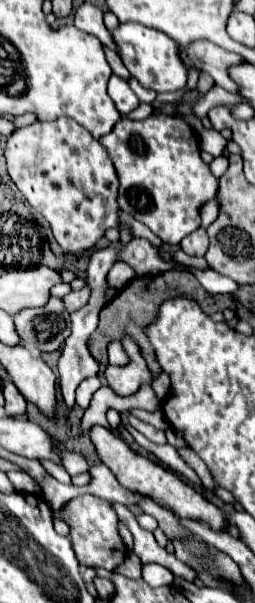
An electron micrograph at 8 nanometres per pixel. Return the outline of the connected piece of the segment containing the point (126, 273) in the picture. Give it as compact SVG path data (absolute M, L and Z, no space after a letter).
M117 261L112 265L108 275L107 282L109 287L117 290L124 288L127 283L135 277L135 271L125 262Z

